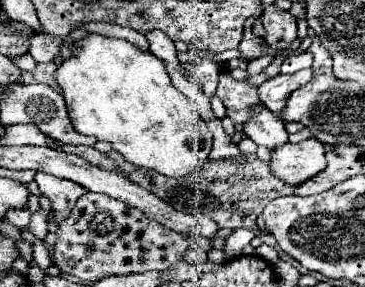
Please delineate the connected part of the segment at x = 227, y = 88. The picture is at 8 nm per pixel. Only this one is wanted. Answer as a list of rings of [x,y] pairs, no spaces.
[[[224,72],[220,73],[218,97],[224,101],[226,115],[234,121],[234,125],[242,125],[252,115],[252,107],[262,103],[256,85],[250,85],[248,79],[236,81]]]

